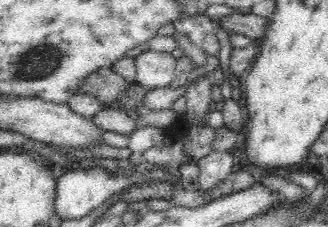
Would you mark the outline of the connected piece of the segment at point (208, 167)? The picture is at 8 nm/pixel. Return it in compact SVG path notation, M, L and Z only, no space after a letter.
M212 150L197 160L200 192L208 192L217 187L232 172L232 158L232 153Z

